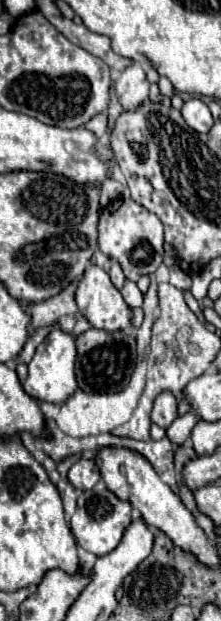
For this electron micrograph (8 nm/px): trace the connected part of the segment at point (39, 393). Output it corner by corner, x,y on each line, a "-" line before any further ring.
53,330
39,346
29,362
29,376
23,384
25,392
41,402
53,402
61,404
65,398
69,398
77,390
77,380
75,380
75,360
77,360
77,346
75,338
67,332

